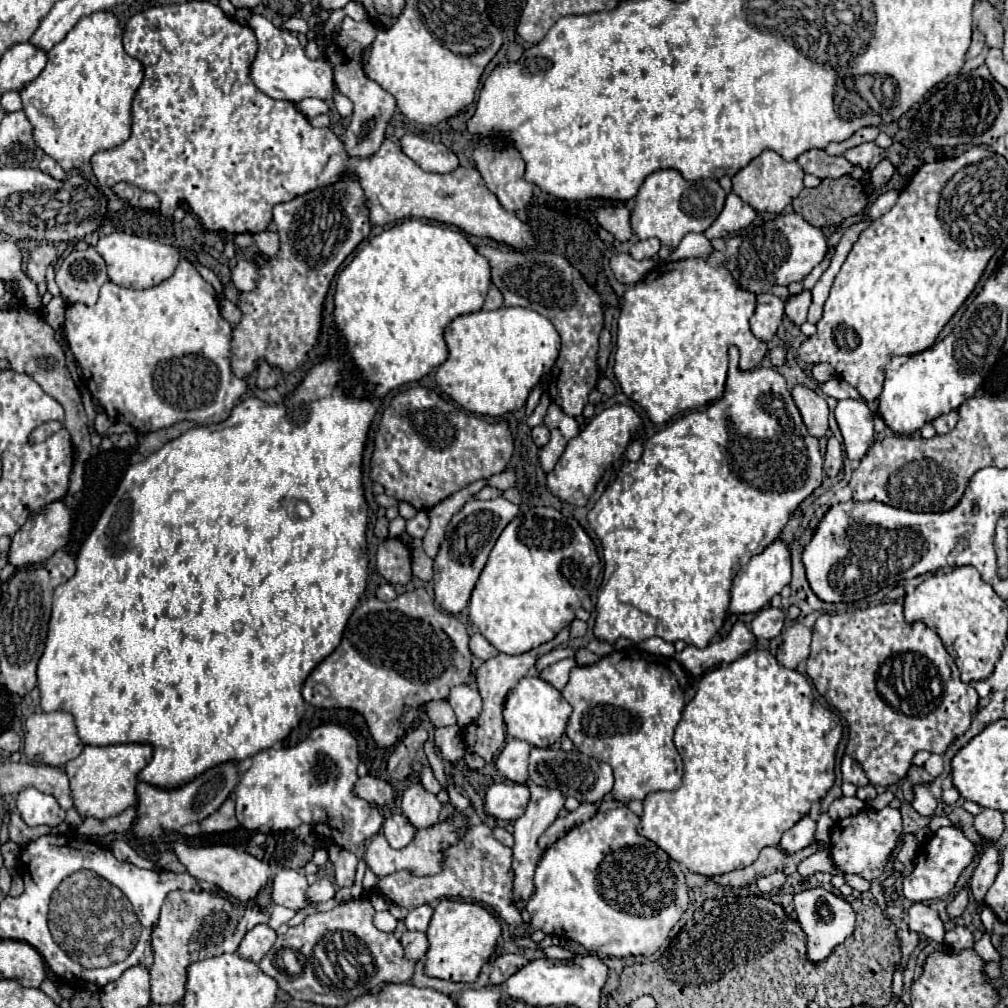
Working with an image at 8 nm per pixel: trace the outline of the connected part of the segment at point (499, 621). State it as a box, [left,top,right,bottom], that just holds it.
[468,506,600,654]

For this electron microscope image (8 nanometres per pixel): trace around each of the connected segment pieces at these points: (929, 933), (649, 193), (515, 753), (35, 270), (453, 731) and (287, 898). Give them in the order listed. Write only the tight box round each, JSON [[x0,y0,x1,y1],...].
[[908,904,946,944],[630,170,726,248],[496,740,532,784],[26,244,56,296],[434,726,464,760],[272,868,308,910]]

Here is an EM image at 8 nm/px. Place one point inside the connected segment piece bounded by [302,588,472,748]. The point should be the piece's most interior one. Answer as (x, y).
(394, 655)

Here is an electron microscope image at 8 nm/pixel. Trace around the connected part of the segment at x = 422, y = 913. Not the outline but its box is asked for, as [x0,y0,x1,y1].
[404,904,432,932]

